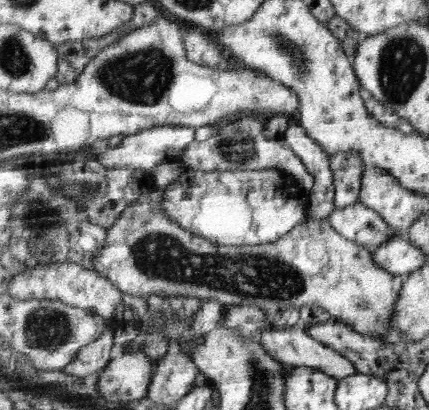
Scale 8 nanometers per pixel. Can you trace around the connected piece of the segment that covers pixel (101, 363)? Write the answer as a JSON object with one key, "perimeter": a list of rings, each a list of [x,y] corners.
{"perimeter":[[[115,324],[106,326],[105,334],[98,341],[94,341],[85,348],[65,370],[68,375],[87,377],[88,375],[102,374],[114,359],[112,353],[115,341]]]}

